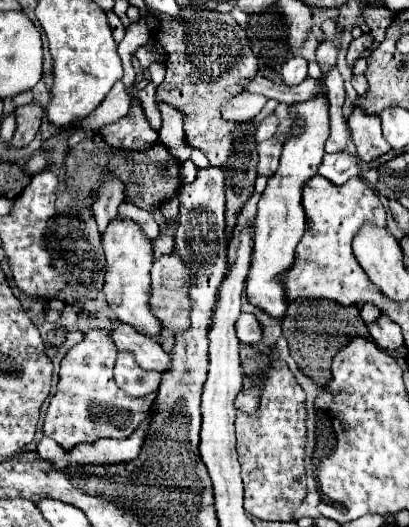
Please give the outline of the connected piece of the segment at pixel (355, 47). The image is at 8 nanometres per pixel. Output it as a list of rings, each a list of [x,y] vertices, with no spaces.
[[[362,34],[360,38],[352,40],[350,48],[348,48],[348,54],[346,54],[346,60],[348,60],[348,66],[352,68],[354,62],[372,46],[372,36],[370,34]]]

